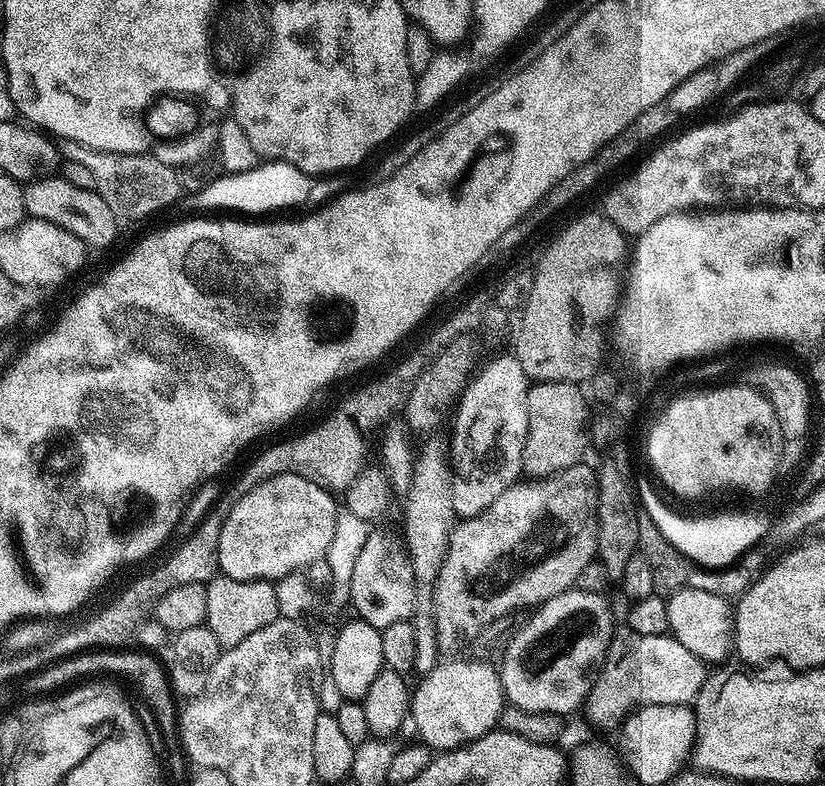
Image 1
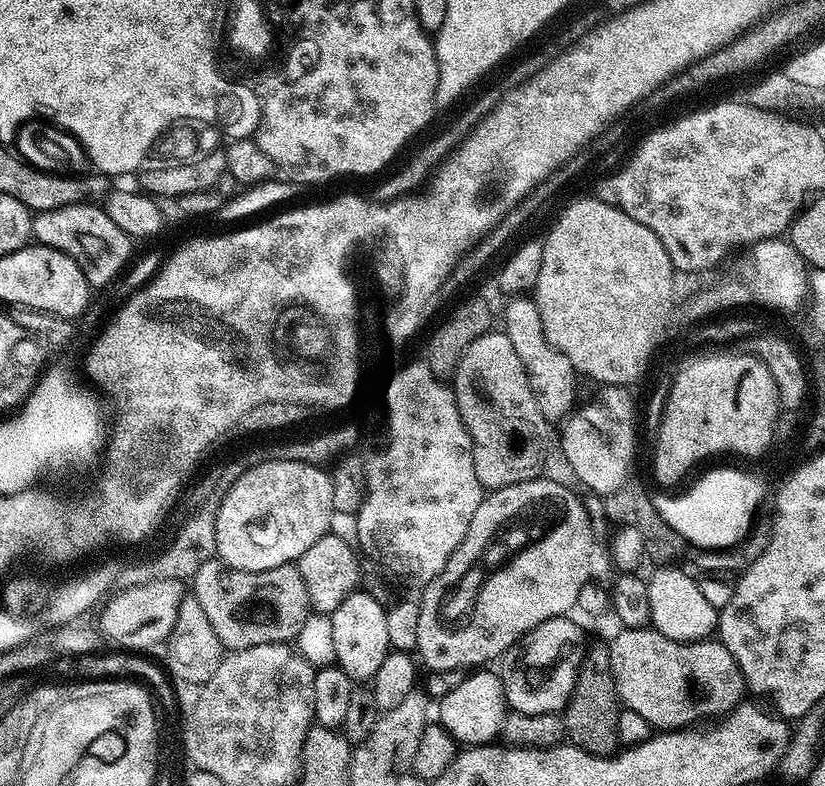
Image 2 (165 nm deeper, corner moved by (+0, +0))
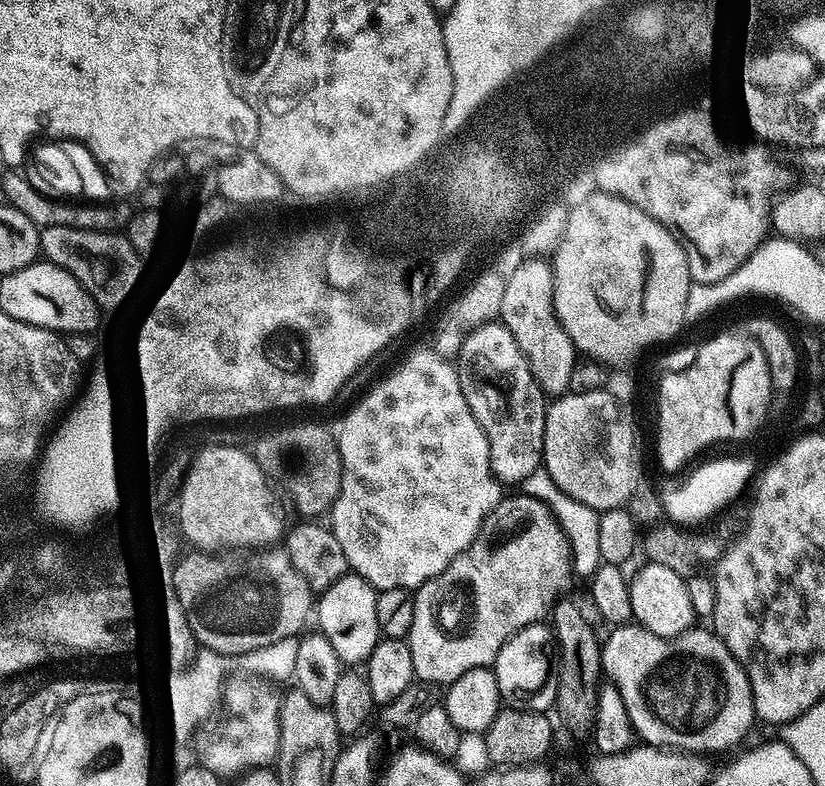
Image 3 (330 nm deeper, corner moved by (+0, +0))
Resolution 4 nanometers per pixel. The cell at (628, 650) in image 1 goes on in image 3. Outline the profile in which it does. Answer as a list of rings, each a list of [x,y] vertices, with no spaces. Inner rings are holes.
[[[629,622],[613,627],[603,637],[600,650],[603,675],[622,694],[632,731],[643,743],[685,754],[728,752],[735,744],[742,743],[752,724],[757,723],[752,687],[742,666],[715,632],[704,628],[693,626],[677,636],[659,636],[638,623]]]

